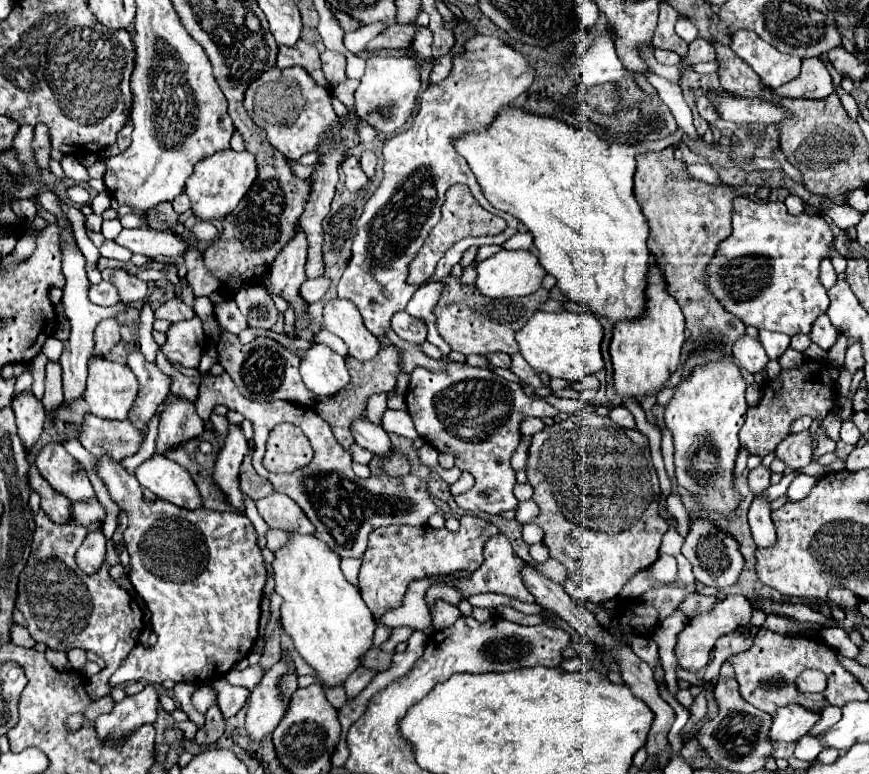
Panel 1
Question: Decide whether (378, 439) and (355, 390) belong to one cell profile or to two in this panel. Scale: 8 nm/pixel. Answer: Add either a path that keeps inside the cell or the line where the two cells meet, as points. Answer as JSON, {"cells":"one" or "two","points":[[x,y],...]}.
{"cells":"two","points":[[355,443],[354,437],[351,435],[350,422],[353,419],[356,419],[357,417],[365,415]]}

